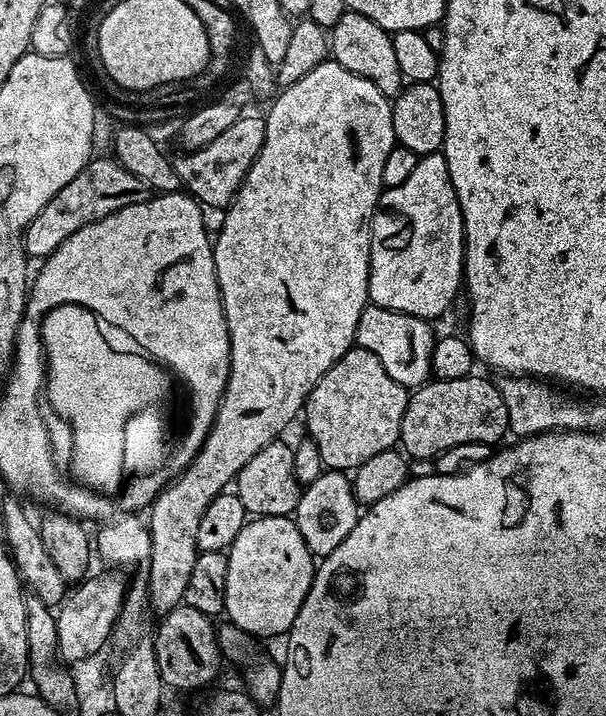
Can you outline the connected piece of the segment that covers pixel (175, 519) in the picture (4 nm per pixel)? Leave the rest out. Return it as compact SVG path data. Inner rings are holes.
M327 58L320 65L314 66L308 74L303 74L296 82L288 87L281 87L278 95L271 101L272 109L264 116L266 134L262 142L262 150L254 158L248 173L240 184L232 203L228 205L223 213L224 221L220 224L220 233L215 233L212 253L214 254L214 270L220 287L220 297L224 307L226 326L230 334L230 374L226 382L226 390L220 399L220 405L216 411L214 422L198 450L198 454L189 460L184 471L175 477L167 486L161 487L152 504L152 513L146 516L148 533L150 534L150 558L146 565L146 583L148 586L148 606L153 613L167 614L180 607L184 603L186 585L190 579L190 573L198 555L196 543L198 542L198 522L202 514L206 514L206 506L215 496L219 496L235 481L236 475L266 446L271 440L281 435L280 431L291 422L292 419L301 415L304 403L308 401L310 390L346 354L356 342L356 331L358 330L358 318L362 318L362 310L370 303L368 298L368 271L370 270L370 238L372 237L372 215L376 212L376 204L380 200L380 194L384 188L382 182L382 166L386 166L386 158L390 150L397 147L396 135L394 134L394 122L392 121L392 105L389 97L374 86L366 78L346 70L338 61Z

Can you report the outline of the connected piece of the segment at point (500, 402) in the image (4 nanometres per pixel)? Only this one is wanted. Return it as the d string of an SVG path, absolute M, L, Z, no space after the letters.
M473 374L453 380L433 379L415 389L409 395L406 414L402 414L398 444L413 461L431 461L446 450L466 442L499 445L499 440L507 432L508 411L499 387L483 380L479 374Z

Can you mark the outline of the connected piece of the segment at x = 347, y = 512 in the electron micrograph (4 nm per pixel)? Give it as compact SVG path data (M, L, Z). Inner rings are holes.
M326 470L320 475L318 482L310 482L301 491L294 519L313 557L323 558L338 550L338 546L342 546L346 534L354 530L361 511L361 505L356 502L351 479L343 471Z

